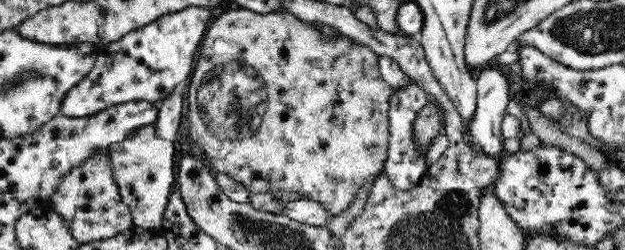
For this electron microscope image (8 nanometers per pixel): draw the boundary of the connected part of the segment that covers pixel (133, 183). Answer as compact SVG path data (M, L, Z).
M155 125L141 127L129 139L119 145L111 145L107 149L107 161L115 175L115 183L119 187L121 199L129 205L135 227L143 227L149 231L157 231L163 223L167 211L167 199L171 195L171 187L175 185L175 149L173 143L161 139Z

